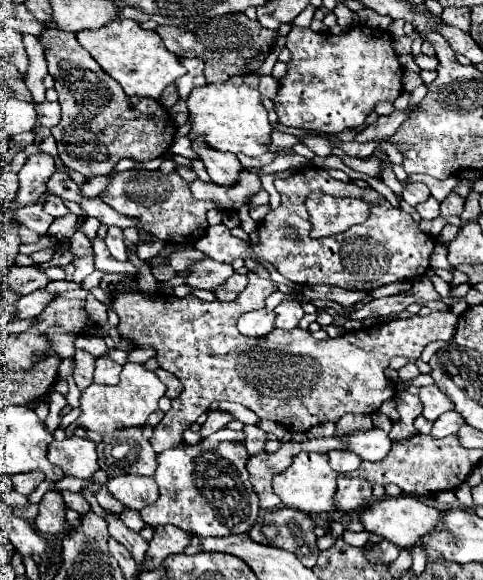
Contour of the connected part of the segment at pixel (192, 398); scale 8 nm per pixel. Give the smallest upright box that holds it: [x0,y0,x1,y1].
[112,272,458,454]

